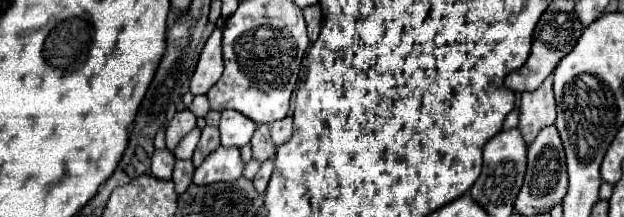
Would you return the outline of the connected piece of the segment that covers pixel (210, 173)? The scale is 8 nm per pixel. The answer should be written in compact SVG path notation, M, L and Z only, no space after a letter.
M218 147L204 163L194 171L196 185L210 185L218 181L236 181L242 177L244 163L238 147Z

